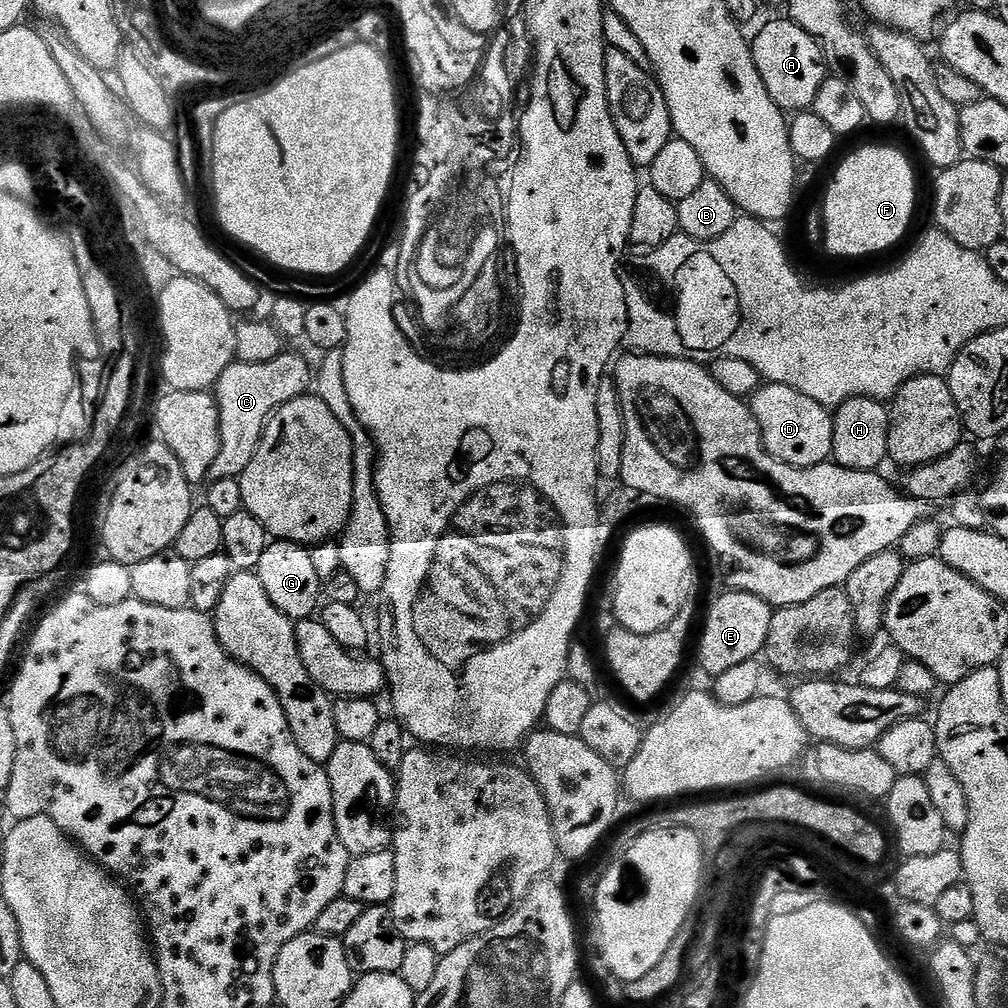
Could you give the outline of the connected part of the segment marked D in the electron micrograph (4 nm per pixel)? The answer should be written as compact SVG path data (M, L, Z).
M765 383L750 397L750 407L764 450L774 459L795 468L813 468L832 460L833 413L814 398L790 386Z

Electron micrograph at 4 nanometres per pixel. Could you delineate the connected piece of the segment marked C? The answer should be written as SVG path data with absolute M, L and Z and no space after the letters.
M291 350L281 352L278 358L270 358L270 362L241 364L234 362L218 378L214 386L214 395L218 414L220 415L220 445L218 458L214 458L214 466L210 466L208 480L222 478L238 478L250 466L250 458L258 450L260 440L264 436L264 427L268 419L281 404L305 395L314 380L314 372L300 356Z

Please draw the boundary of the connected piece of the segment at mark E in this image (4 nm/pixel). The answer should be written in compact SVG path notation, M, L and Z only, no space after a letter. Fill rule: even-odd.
M724 590L712 604L700 636L700 664L712 678L726 674L733 666L757 659L763 653L772 621L773 607L749 592Z

